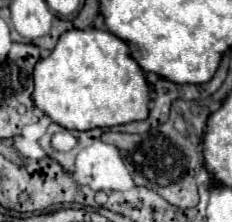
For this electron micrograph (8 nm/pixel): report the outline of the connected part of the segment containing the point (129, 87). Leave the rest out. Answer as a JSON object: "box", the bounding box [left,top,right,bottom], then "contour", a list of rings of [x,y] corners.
{"box":[34,30,150,130],"contour":[[[68,30],[50,56],[36,62],[34,106],[52,122],[70,130],[110,128],[148,118],[150,88],[142,68],[130,58],[128,46],[108,30]]]}

